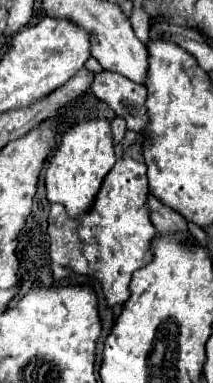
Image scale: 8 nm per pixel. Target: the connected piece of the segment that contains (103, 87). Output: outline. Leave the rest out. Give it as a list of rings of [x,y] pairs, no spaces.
[[[100,71],[94,73],[94,81],[90,85],[90,91],[106,101],[118,117],[122,117],[128,125],[128,129],[144,133],[146,127],[146,87],[138,85],[118,73],[112,71]]]

